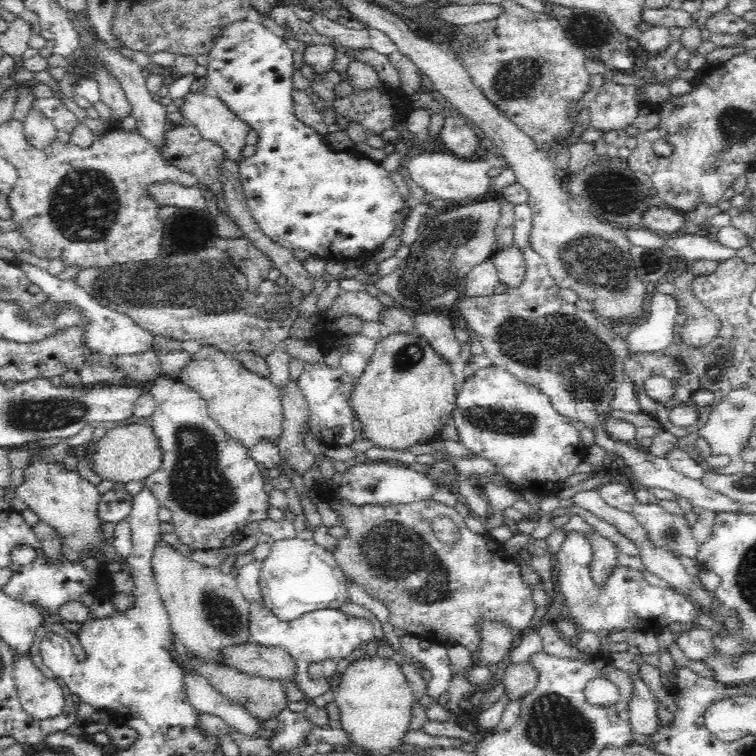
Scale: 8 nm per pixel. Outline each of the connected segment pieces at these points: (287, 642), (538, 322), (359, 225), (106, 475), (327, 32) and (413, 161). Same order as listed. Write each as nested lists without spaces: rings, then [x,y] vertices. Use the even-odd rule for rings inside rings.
[[[262,532],[257,534],[257,544],[251,551],[251,562],[238,566],[238,575],[235,577],[240,592],[245,595],[250,603],[250,640],[264,646],[280,646],[289,650],[289,653],[296,659],[298,676],[294,680],[297,688],[310,698],[316,698],[330,690],[330,684],[334,677],[308,676],[310,664],[320,664],[326,660],[334,660],[337,666],[342,667],[347,663],[348,656],[360,648],[366,642],[372,642],[374,638],[374,623],[364,617],[352,617],[344,614],[338,609],[320,609],[304,613],[300,618],[283,621],[278,615],[266,606],[259,587],[259,572],[262,563],[270,554],[274,545],[274,538],[270,534]]]
[[[528,203],[515,205],[515,220],[513,222],[514,240],[516,245],[522,250],[525,258],[526,274],[520,280],[519,286],[506,286],[504,292],[500,294],[488,295],[468,295],[461,292],[458,297],[456,308],[462,320],[466,322],[466,329],[470,332],[472,339],[480,342],[484,348],[484,354],[490,358],[494,366],[513,374],[522,384],[536,387],[542,394],[550,399],[552,409],[558,414],[568,417],[572,421],[581,420],[585,426],[595,432],[595,443],[608,452],[622,460],[624,465],[632,467],[634,477],[646,488],[668,489],[680,498],[686,498],[692,506],[708,509],[713,512],[736,512],[740,513],[740,504],[735,500],[730,500],[722,494],[718,494],[706,488],[701,480],[688,478],[681,472],[674,470],[668,459],[658,458],[649,451],[642,451],[630,446],[626,442],[612,440],[603,427],[603,421],[598,415],[595,407],[600,404],[600,398],[604,396],[604,388],[618,388],[626,382],[623,373],[623,360],[629,355],[628,346],[621,343],[612,333],[607,321],[595,312],[580,310],[576,304],[570,304],[560,298],[560,287],[550,277],[549,269],[543,258],[536,253],[530,244],[530,234],[532,230],[532,209]]]
[[[246,18],[233,20],[223,23],[222,26],[214,27],[211,30],[211,47],[207,52],[208,72],[205,77],[209,80],[211,92],[217,96],[225,105],[244,122],[247,122],[258,134],[258,141],[256,142],[255,152],[250,157],[244,158],[244,162],[239,165],[239,179],[243,186],[245,199],[247,200],[248,209],[260,229],[264,231],[266,236],[272,238],[280,246],[284,246],[290,250],[300,249],[310,252],[312,257],[322,258],[331,263],[344,264],[355,258],[355,260],[365,260],[374,255],[378,251],[384,241],[390,238],[399,220],[402,218],[402,209],[404,208],[404,198],[398,191],[394,181],[386,169],[378,162],[363,156],[353,151],[335,151],[330,147],[324,137],[320,135],[315,129],[304,124],[296,118],[293,113],[293,100],[292,100],[292,74],[293,74],[293,56],[292,50],[288,48],[285,37],[282,34],[274,34],[272,28],[268,28],[265,22],[252,22]]]
[[[130,424],[129,426],[118,426],[107,429],[94,446],[95,452],[89,465],[92,471],[103,479],[113,482],[141,481],[154,474],[162,466],[163,450],[160,446],[160,439],[154,433],[154,427],[150,424]]]
[[[318,13],[313,14],[309,22],[320,34],[331,38],[336,45],[349,49],[366,50],[371,48],[368,29],[357,30],[347,27],[347,25],[339,24]]]
[[[451,152],[448,154],[420,153],[413,156],[406,164],[412,180],[418,186],[422,186],[428,194],[432,194],[438,200],[450,200],[450,202],[471,201],[482,197],[490,188],[490,173],[481,166],[481,161],[461,159]]]

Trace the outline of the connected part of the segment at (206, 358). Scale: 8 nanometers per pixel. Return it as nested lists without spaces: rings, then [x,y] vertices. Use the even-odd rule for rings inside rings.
[[[202,346],[192,358],[192,362],[182,368],[177,377],[190,390],[201,395],[207,403],[207,412],[218,426],[242,448],[252,450],[258,442],[278,445],[284,432],[283,401],[281,390],[274,387],[269,378],[246,370],[233,353],[216,350],[214,346]]]

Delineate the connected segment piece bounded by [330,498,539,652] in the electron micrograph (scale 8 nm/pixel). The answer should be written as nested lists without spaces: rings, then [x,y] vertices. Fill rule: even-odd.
[[[432,498],[390,506],[350,506],[337,501],[330,502],[330,505],[342,517],[340,526],[348,530],[346,536],[340,537],[339,548],[334,552],[336,562],[348,580],[356,581],[368,595],[388,608],[388,620],[397,630],[405,629],[408,634],[432,643],[461,644],[474,652],[479,641],[475,632],[476,618],[484,615],[500,623],[508,623],[519,631],[527,631],[538,618],[532,599],[532,586],[522,577],[520,565],[514,563],[504,544],[492,535],[476,534],[469,530],[455,507]],[[436,513],[444,513],[456,521],[460,529],[458,545],[448,547],[433,535],[429,520]]]

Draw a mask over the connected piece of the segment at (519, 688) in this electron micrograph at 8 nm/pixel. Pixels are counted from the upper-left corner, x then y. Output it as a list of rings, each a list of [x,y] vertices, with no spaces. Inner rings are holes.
[[[530,661],[507,663],[502,672],[504,692],[510,695],[510,700],[521,700],[538,684],[538,669]]]

